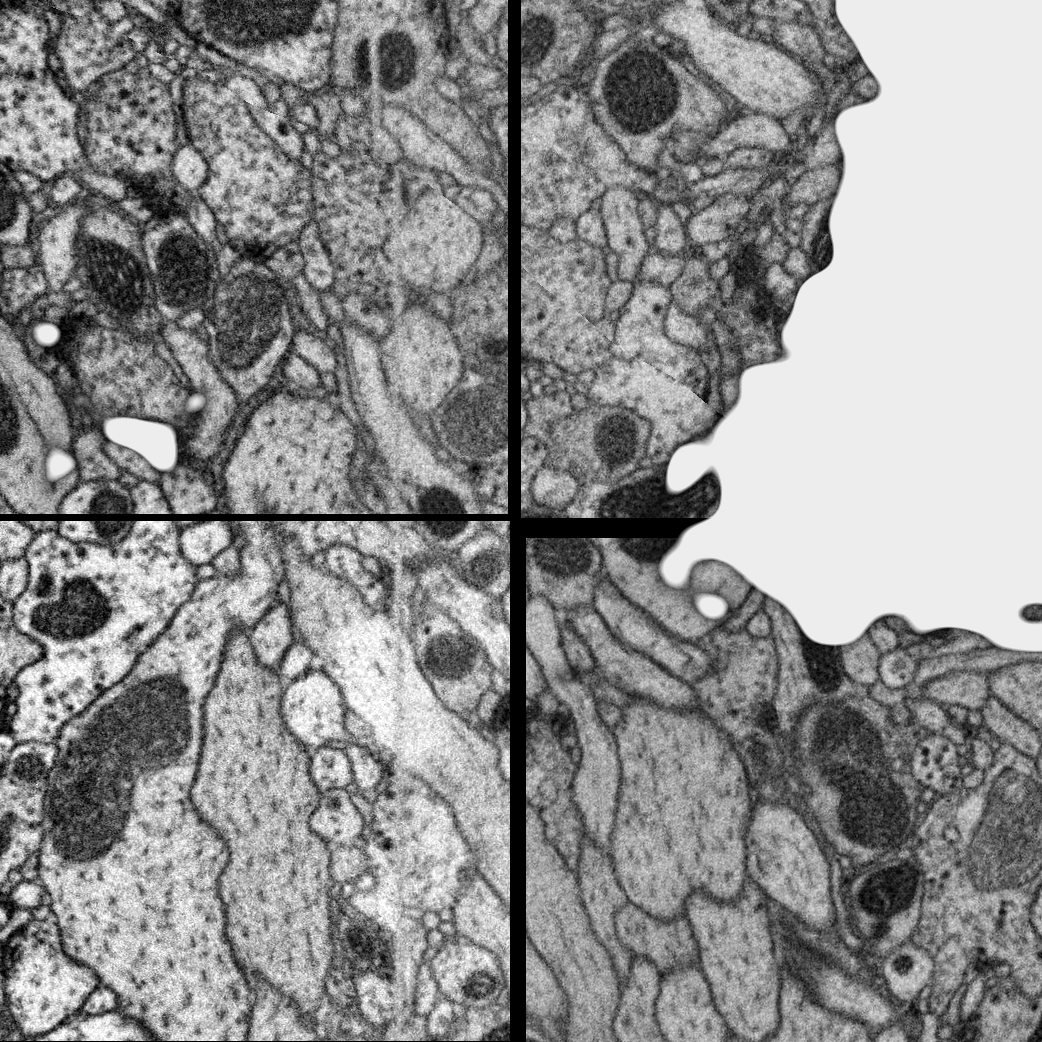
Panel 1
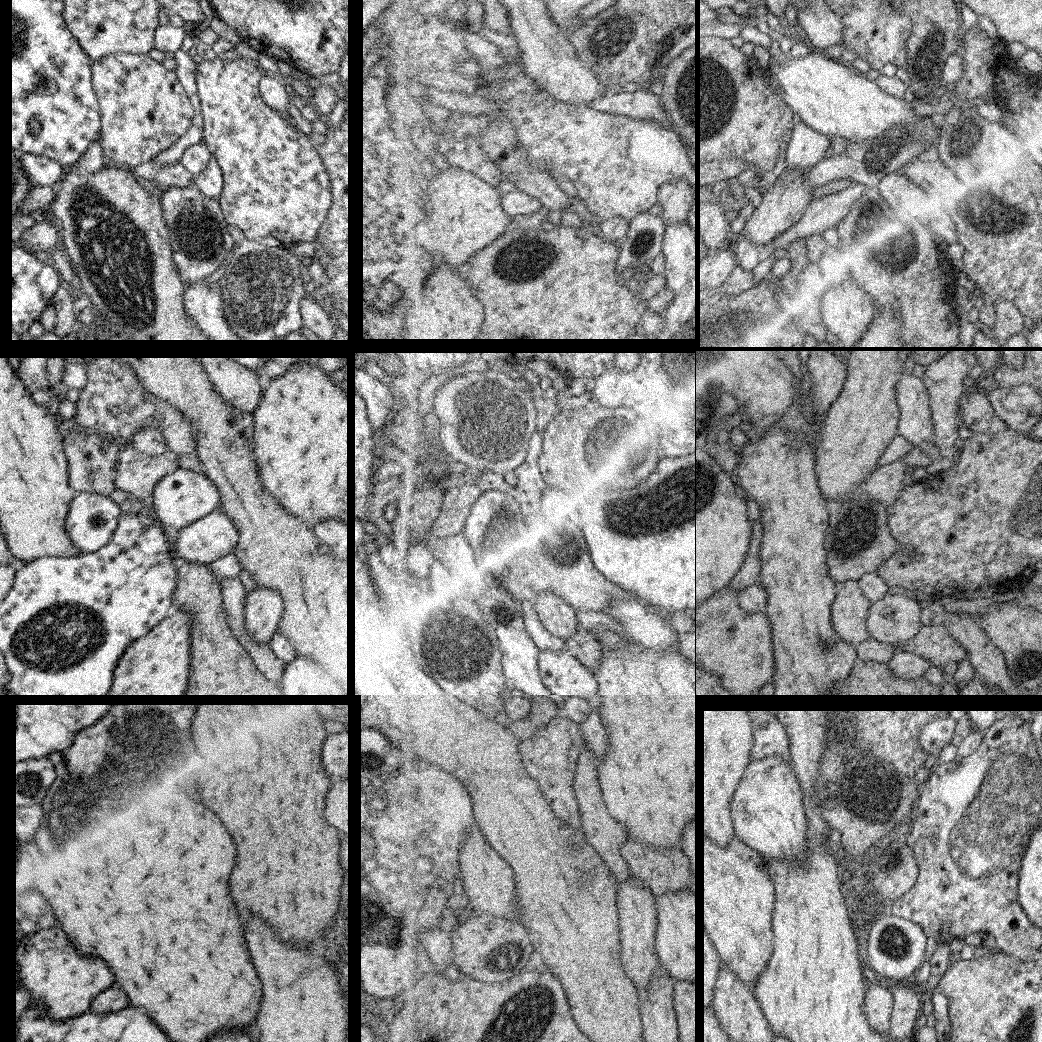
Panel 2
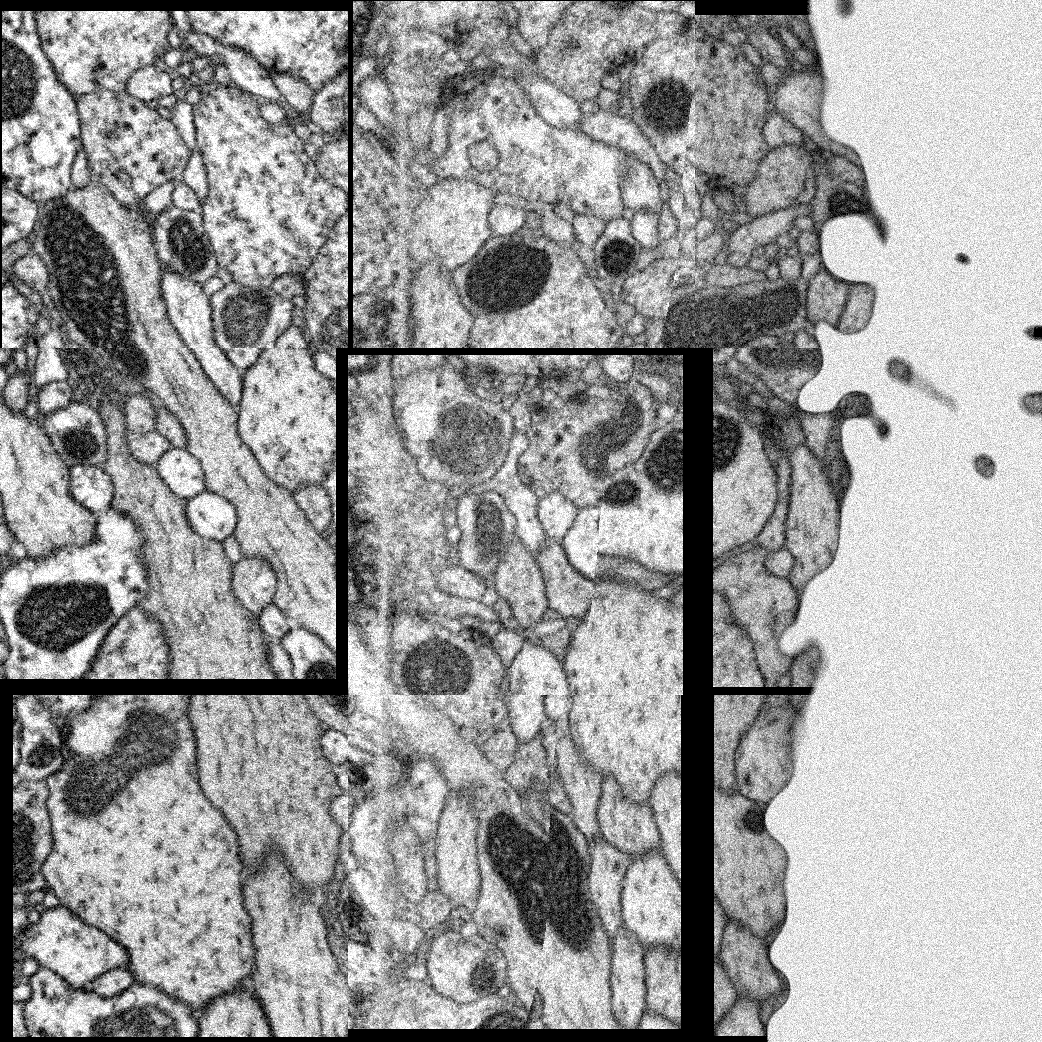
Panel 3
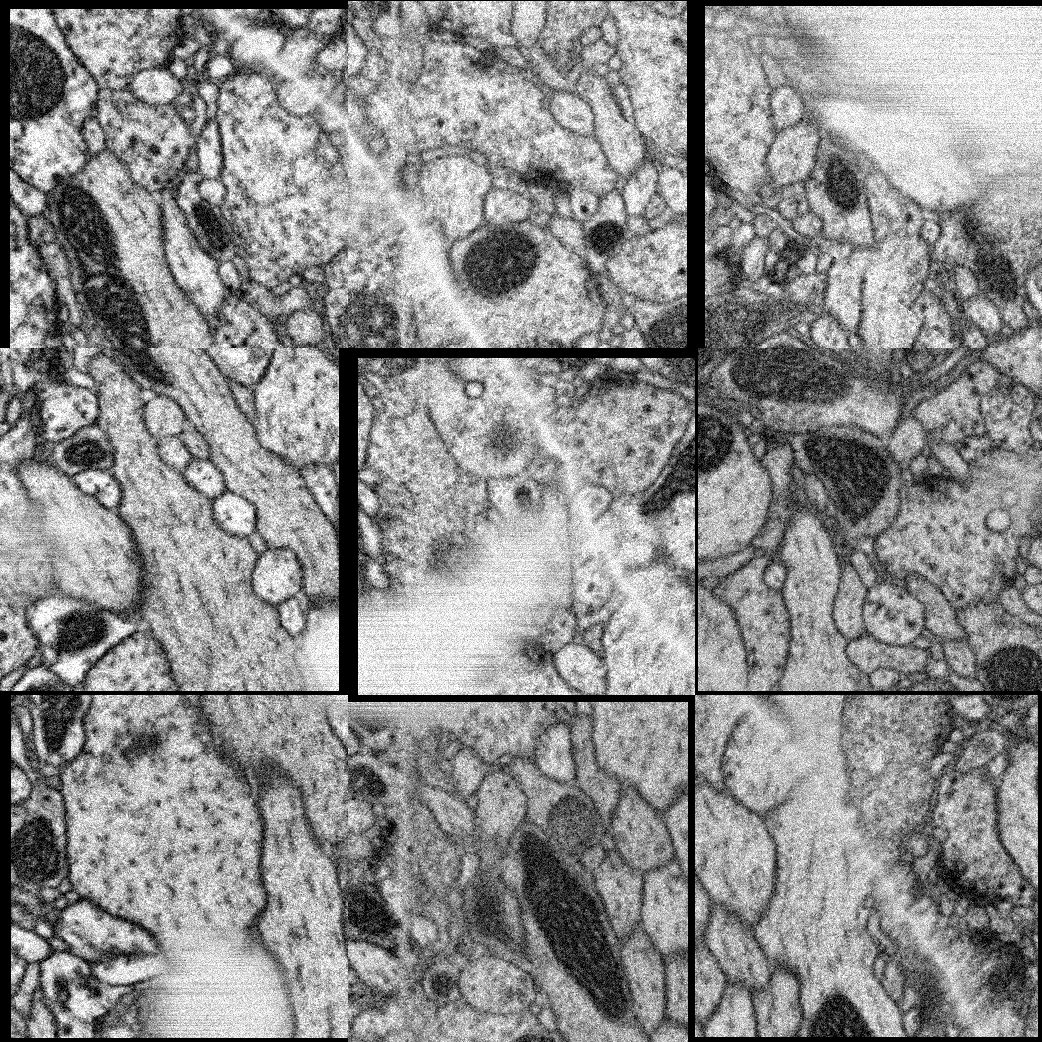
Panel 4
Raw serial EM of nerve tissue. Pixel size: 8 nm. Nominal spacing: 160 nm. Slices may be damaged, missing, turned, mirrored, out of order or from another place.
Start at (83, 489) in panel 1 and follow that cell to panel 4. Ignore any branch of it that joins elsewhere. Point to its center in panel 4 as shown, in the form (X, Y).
(100, 484)

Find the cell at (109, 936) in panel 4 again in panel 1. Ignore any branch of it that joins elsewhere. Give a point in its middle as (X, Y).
(42, 985)

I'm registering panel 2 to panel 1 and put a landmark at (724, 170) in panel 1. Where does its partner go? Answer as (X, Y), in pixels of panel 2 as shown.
(770, 182)

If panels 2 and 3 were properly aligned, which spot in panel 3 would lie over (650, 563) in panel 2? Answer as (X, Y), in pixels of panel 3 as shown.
(637, 540)

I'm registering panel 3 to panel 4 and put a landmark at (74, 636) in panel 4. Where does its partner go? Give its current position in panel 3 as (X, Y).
(56, 627)

